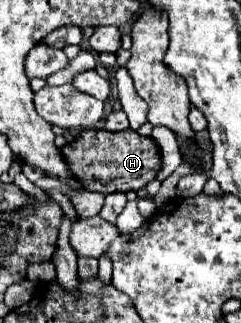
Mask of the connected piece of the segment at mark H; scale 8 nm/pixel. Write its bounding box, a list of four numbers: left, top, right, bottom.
[61,129,159,195]

